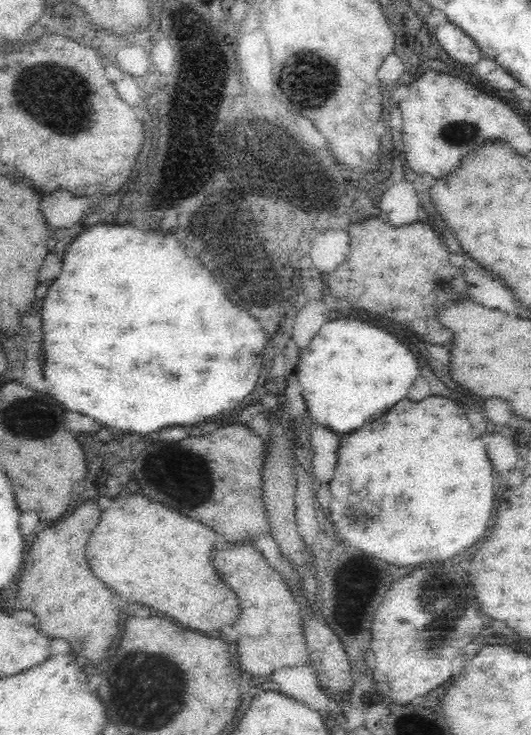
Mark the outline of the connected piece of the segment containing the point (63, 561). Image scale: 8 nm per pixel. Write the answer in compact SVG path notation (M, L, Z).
M84 504L70 516L56 520L54 526L40 530L22 558L18 576L18 600L22 608L36 616L36 628L50 638L64 638L72 646L71 650L84 656L88 662L100 662L106 658L120 622L120 610L112 602L114 592L90 574L84 560L84 546L98 516L100 512L94 504Z

